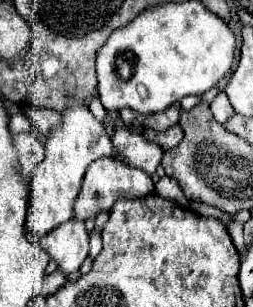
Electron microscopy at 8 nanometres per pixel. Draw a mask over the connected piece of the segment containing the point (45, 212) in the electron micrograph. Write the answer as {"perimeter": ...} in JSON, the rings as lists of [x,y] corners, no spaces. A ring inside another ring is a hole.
{"perimeter":[[[72,101],[70,107],[62,113],[62,125],[48,135],[46,157],[30,178],[26,227],[36,235],[38,245],[46,233],[74,217],[74,201],[80,193],[86,167],[100,157],[112,155],[112,151],[112,141],[106,135],[102,123],[94,119],[84,103]]]}

